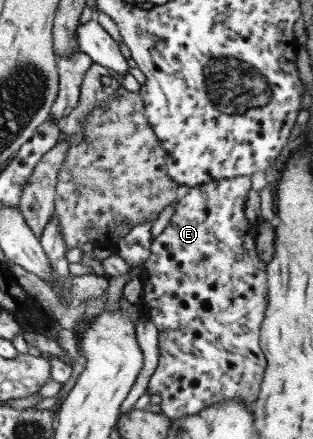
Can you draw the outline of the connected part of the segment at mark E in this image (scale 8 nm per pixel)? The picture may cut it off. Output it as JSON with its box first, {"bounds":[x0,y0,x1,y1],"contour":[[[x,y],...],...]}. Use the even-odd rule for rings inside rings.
{"bounds":[142,176,266,419],"contour":[[[232,176],[219,180],[209,180],[203,184],[183,189],[174,204],[173,214],[170,216],[169,224],[157,234],[151,241],[150,255],[144,262],[142,268],[144,285],[142,302],[146,308],[147,318],[157,329],[157,348],[159,362],[150,375],[146,390],[147,394],[157,393],[161,396],[160,412],[169,419],[178,419],[185,415],[196,415],[202,408],[219,402],[230,402],[237,399],[244,405],[251,406],[258,395],[262,376],[266,367],[266,358],[259,348],[259,325],[262,322],[263,313],[266,307],[266,264],[257,257],[255,249],[256,229],[252,229],[249,220],[243,214],[245,196],[250,189],[249,176]]]}

